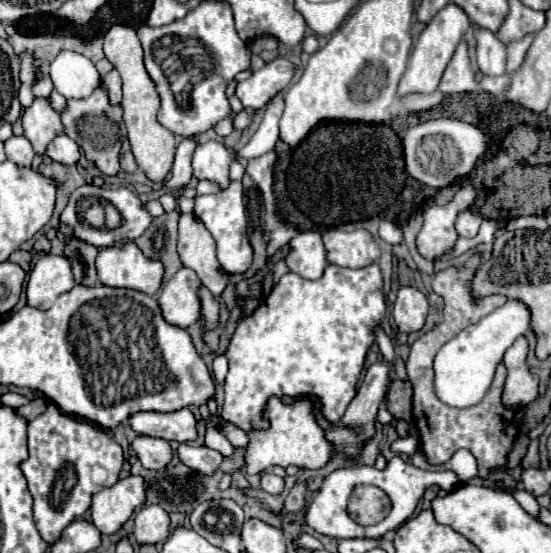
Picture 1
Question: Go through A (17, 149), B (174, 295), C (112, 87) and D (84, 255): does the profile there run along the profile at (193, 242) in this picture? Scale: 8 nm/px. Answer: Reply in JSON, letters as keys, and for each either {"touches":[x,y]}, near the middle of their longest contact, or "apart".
{"A":"apart","B":{"touches":[194,272]},"C":"apart","D":"apart"}

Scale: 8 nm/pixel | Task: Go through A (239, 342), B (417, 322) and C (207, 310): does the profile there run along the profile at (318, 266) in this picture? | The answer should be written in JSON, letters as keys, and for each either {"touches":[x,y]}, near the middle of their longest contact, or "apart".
{"A":{"touches":[307,278]},"B":"apart","C":"apart"}

